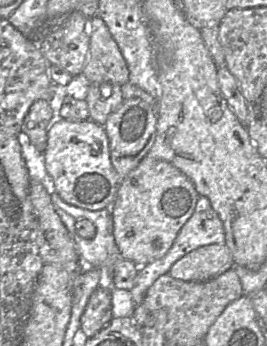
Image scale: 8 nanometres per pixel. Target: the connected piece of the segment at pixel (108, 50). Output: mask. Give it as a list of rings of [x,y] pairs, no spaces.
[[[99,16],[90,19],[89,30],[89,50],[82,74],[90,84],[112,82],[122,86],[127,83],[126,62]]]

